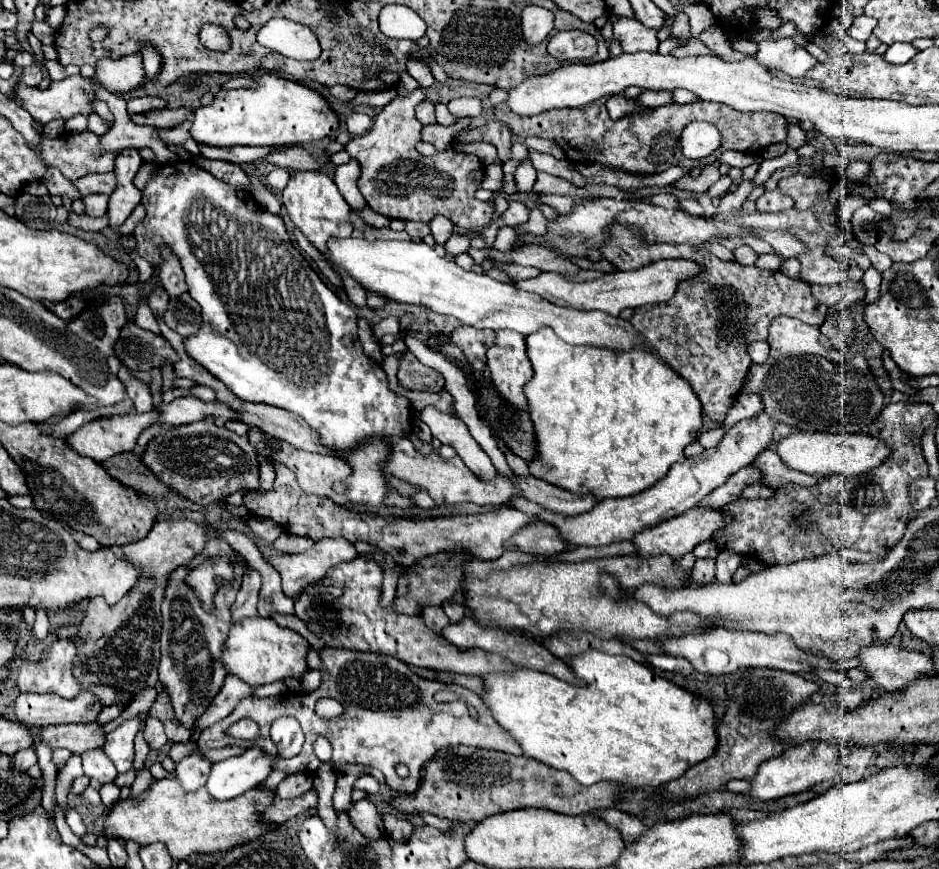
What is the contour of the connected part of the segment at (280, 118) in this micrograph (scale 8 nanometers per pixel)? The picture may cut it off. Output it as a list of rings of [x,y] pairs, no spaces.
[[[274,73],[254,75],[254,87],[242,89],[222,89],[214,103],[194,111],[194,123],[190,135],[196,143],[232,147],[232,145],[298,145],[308,141],[318,141],[340,127],[338,115],[332,111],[330,103],[300,83],[282,79]]]

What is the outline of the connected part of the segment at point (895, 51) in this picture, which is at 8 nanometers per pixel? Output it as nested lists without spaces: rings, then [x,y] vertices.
[[[896,43],[896,45],[888,47],[888,51],[884,53],[884,57],[886,57],[888,63],[902,65],[902,63],[910,61],[916,53],[918,53],[918,49],[912,43]]]

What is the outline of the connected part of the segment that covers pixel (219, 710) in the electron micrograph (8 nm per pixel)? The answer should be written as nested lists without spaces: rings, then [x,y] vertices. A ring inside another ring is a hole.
[[[228,675],[222,689],[220,689],[220,693],[210,703],[210,707],[200,715],[200,719],[198,719],[198,723],[192,731],[206,729],[206,727],[214,725],[216,721],[228,717],[228,713],[232,713],[232,709],[240,703],[240,699],[250,697],[250,695],[252,695],[252,687],[248,683],[238,681],[234,675]]]

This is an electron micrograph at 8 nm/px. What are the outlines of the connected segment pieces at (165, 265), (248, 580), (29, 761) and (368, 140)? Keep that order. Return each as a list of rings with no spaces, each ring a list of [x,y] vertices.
[[[162,247],[161,255],[164,262],[158,267],[158,277],[164,285],[164,289],[168,291],[170,297],[186,293],[188,285],[186,285],[184,271],[178,258],[172,255],[169,247]]]
[[[248,569],[244,573],[244,581],[242,581],[242,587],[238,591],[238,597],[236,601],[232,603],[230,607],[230,613],[232,613],[232,625],[240,623],[242,619],[248,619],[248,617],[256,617],[258,611],[256,611],[256,605],[258,605],[258,591],[260,591],[260,573],[254,571],[254,569]]]
[[[32,748],[23,749],[14,755],[14,766],[23,766],[23,772],[37,764],[37,756]]]
[[[414,89],[406,95],[398,93],[396,99],[376,115],[370,131],[348,141],[346,151],[358,159],[362,167],[358,189],[366,203],[388,219],[430,223],[436,215],[442,215],[462,231],[482,233],[494,217],[494,205],[474,197],[474,191],[484,179],[484,165],[476,155],[458,153],[454,149],[440,151],[434,157],[422,157],[416,151],[414,145],[421,140],[423,125],[414,117],[414,107],[422,99],[422,89]]]

